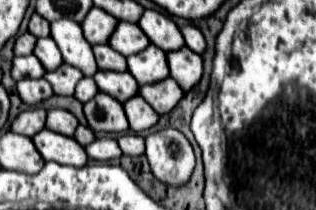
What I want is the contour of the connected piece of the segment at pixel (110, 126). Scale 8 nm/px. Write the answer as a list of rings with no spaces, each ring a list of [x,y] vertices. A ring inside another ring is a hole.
[[[98,92],[84,104],[84,116],[94,132],[126,132],[128,120],[124,108],[112,96]]]

